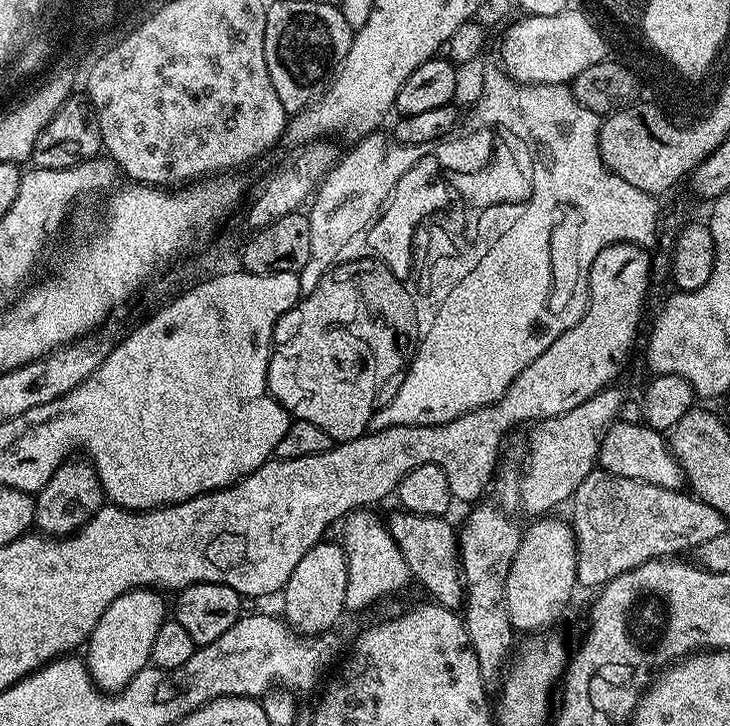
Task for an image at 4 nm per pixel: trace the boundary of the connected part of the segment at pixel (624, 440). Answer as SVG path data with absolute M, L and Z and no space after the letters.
M620 420L609 426L600 441L599 467L612 476L634 478L662 488L679 489L685 483L684 471L673 456L665 433L656 432L647 424L631 424Z

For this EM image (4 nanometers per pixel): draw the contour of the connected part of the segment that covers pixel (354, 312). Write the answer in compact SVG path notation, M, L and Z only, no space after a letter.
M350 264L347 268L340 268L339 271L333 272L331 276L328 276L328 279L324 280L320 288L317 289L315 296L299 300L289 312L282 314L278 318L272 335L272 357L268 363L268 393L288 411L289 417L305 420L306 422L314 422L314 426L318 426L321 430L326 430L326 434L330 434L332 441L337 444L345 444L369 431L370 425L374 420L370 414L372 392L376 392L377 386L380 385L380 380L384 380L384 376L388 376L388 372L394 372L394 369L400 365L400 359L409 348L409 341L411 340L412 308L403 288L400 288L396 280L393 280L392 276L389 276L388 272L384 271L384 268L376 264Z

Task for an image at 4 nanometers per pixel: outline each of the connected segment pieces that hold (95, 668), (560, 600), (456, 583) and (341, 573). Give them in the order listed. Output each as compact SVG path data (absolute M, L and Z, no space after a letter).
M135 588L110 602L106 614L98 618L98 626L86 641L86 663L93 683L104 691L115 694L122 691L142 669L149 667L154 650L154 637L162 630L166 613L159 591L151 588Z
M536 518L529 528L523 529L518 546L518 554L514 554L514 562L510 562L510 574L506 574L506 590L504 605L513 629L517 633L540 634L548 628L568 608L572 595L578 592L576 583L576 535L572 532L571 523L552 518Z
M396 510L396 513L386 520L388 533L394 538L394 542L398 542L398 550L402 550L402 558L406 558L409 577L415 583L417 580L432 595L429 597L435 603L456 610L461 607L464 599L464 581L458 563L458 536L454 528L447 524L448 522L443 516L419 516L403 510Z
M321 542L315 544L310 550L306 550L304 557L298 561L298 566L294 566L290 578L285 582L282 589L284 596L283 619L288 627L300 633L304 637L321 636L323 632L333 631L340 620L340 615L346 612L344 603L346 602L346 578L348 577L348 559L344 553L343 543L328 544Z

